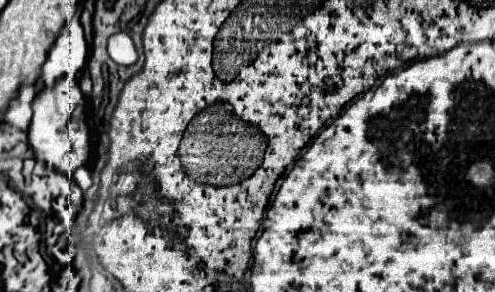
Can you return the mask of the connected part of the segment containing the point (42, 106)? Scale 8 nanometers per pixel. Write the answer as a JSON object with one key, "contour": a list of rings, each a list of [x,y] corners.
{"contour":[[[62,77],[56,81],[52,89],[44,89],[38,93],[38,97],[32,103],[32,123],[28,129],[28,145],[34,151],[34,157],[42,161],[46,167],[64,173],[68,179],[76,177],[76,169],[84,167],[88,163],[90,155],[90,137],[88,131],[80,131],[72,125],[76,109],[84,107],[84,95],[80,93],[80,87],[76,81],[70,81],[70,77]]]}

